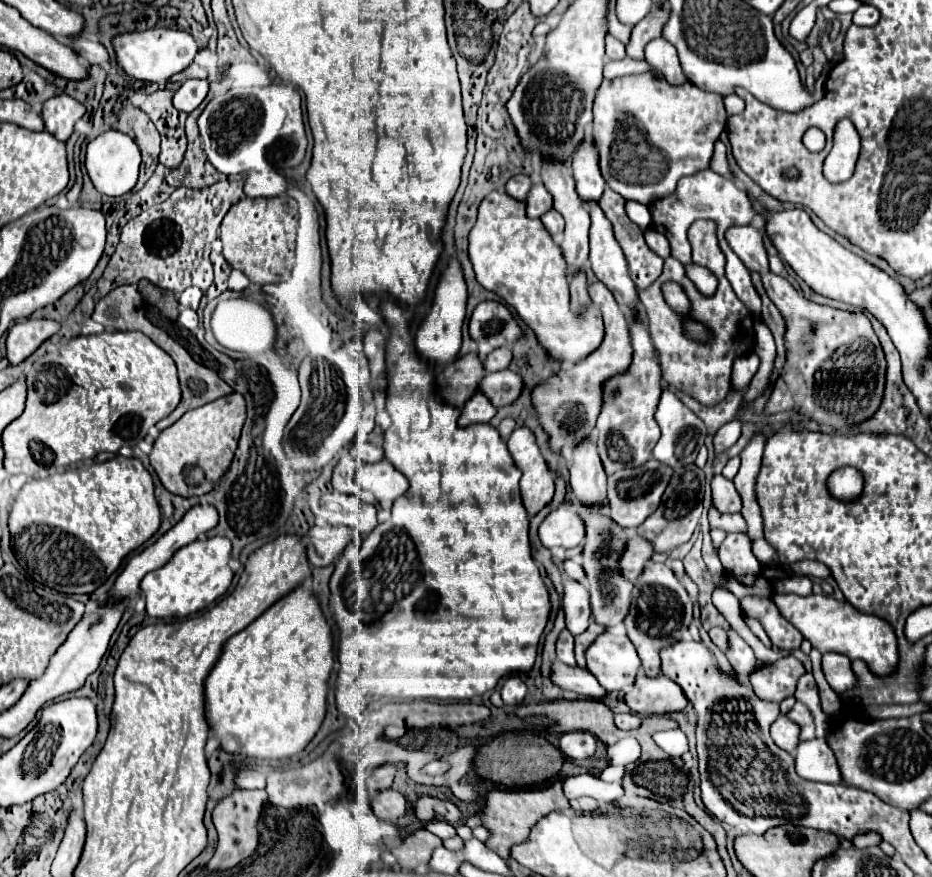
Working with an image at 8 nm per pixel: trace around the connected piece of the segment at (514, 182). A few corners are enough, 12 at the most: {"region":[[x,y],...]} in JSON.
{"region":[[514,175],[506,183],[508,195],[524,201],[532,187],[528,175]]}

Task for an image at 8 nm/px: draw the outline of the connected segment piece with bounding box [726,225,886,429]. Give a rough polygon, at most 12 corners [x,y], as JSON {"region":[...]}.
{"region":[[758,227],[726,239],[786,321],[764,413],[868,421],[886,383],[864,313],[808,301],[768,269]]}

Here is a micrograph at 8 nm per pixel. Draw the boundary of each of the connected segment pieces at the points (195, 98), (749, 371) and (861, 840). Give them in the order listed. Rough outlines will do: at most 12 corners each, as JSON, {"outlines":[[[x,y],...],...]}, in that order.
{"outlines":[[[188,79],[174,93],[174,107],[192,113],[208,81]],[[756,353],[734,361],[732,389],[744,391],[758,371]],[[856,835],[854,845],[866,849],[878,845],[878,835]]]}

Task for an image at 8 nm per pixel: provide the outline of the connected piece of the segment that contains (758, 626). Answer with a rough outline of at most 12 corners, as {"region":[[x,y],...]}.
{"region":[[746,617],[744,623],[750,627],[766,647],[772,647],[762,623]]}

